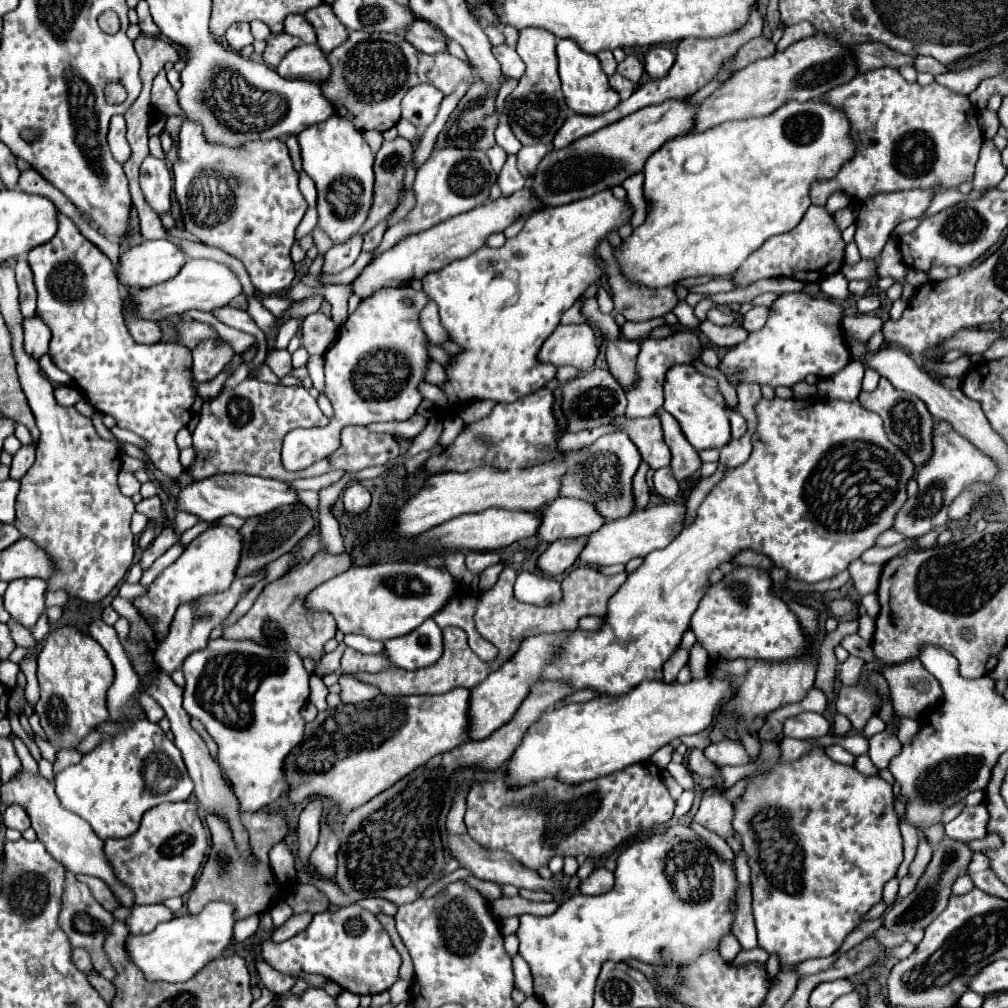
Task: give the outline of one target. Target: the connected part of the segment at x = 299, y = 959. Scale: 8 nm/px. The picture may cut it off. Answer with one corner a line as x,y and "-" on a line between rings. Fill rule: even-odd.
358,903
338,911
316,913
310,925
284,943
262,943
262,959
276,971
296,977
300,971
318,973
356,995
374,995
390,989
398,979
400,955
374,913

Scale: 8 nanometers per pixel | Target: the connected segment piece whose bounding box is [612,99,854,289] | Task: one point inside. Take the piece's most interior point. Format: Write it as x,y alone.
752,183

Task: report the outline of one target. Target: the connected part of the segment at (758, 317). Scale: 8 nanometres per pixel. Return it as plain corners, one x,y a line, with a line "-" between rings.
754,305
754,307
744,315
744,327
746,327
746,331
762,329
764,323
768,321
768,315
770,315
770,307

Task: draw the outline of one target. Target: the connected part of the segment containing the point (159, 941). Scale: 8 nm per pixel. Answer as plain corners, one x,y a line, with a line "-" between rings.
220,901
208,903
198,915
182,915
160,923
146,935
128,935
126,953
150,983
180,983
196,975
206,963
218,959
232,941
234,915
232,907

